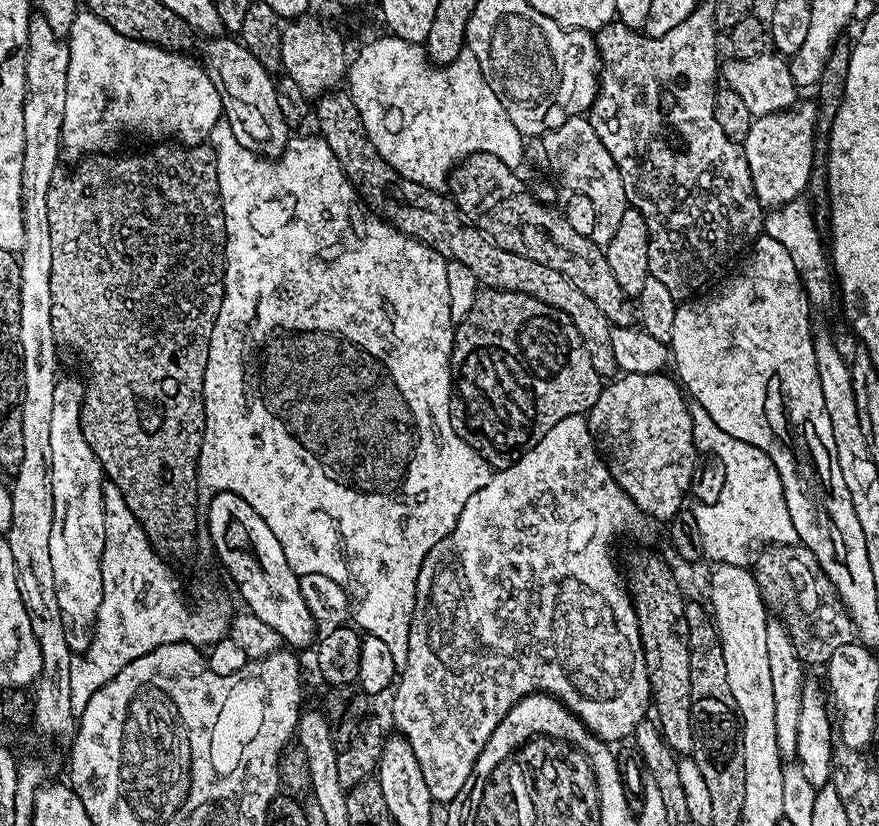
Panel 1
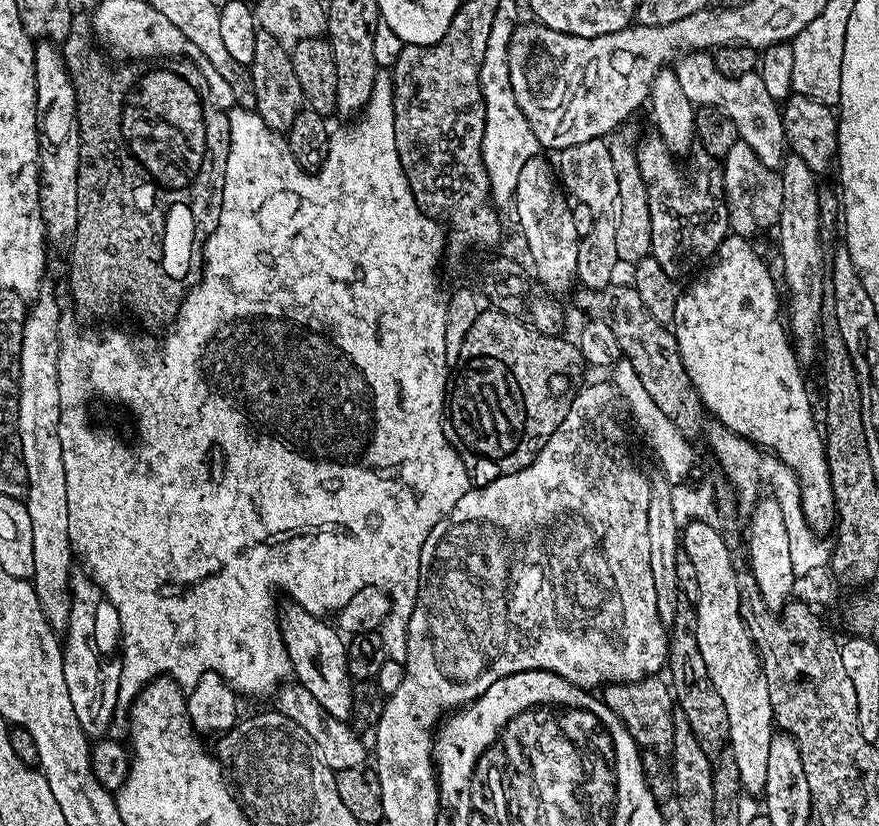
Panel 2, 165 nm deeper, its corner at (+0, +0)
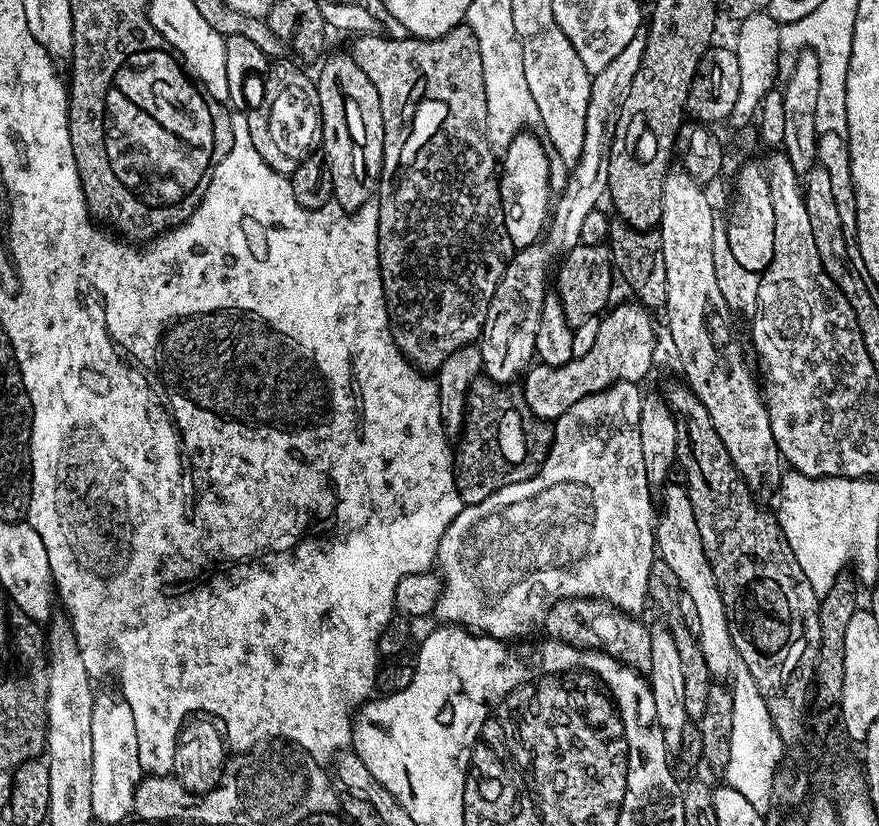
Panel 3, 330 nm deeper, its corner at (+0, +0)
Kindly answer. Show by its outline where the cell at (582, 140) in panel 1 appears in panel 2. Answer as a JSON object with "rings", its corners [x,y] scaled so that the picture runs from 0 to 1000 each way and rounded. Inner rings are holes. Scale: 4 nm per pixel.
{"rings":[[[684,167],[671,172],[658,172],[658,177],[648,177],[636,185],[635,217],[645,236],[656,247],[671,249],[671,259],[676,264],[676,274],[671,283],[661,286],[658,298],[656,340],[663,347],[687,351],[697,343],[696,333],[706,318],[701,300],[701,280],[703,263],[708,254],[708,245],[703,241],[703,211],[699,206],[699,196],[694,192],[693,171]]]}

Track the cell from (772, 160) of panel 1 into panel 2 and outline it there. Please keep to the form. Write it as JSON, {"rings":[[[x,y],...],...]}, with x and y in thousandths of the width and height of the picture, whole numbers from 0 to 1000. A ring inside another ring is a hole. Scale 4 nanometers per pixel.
{"rings":[[[844,172],[830,180],[830,186],[821,190],[824,199],[824,228],[821,242],[828,254],[828,274],[836,285],[860,288],[873,276],[882,277],[890,259],[890,220],[886,207],[873,203],[860,190],[858,182]]]}

